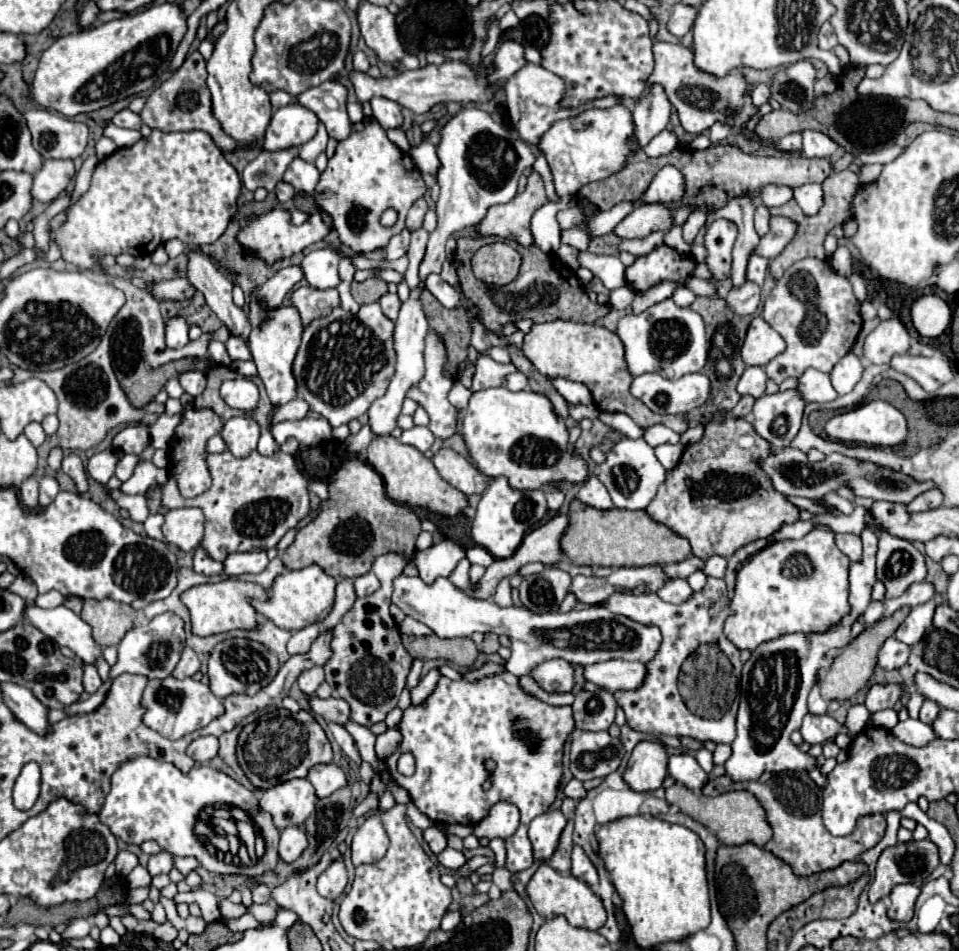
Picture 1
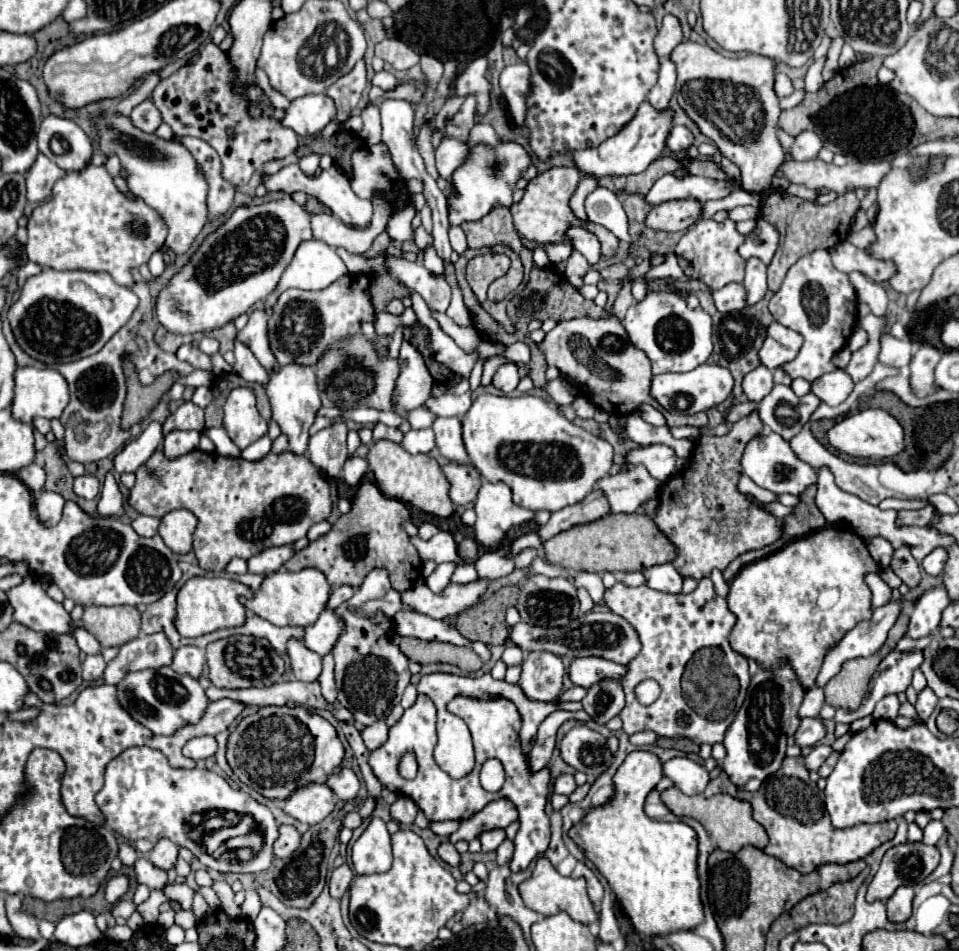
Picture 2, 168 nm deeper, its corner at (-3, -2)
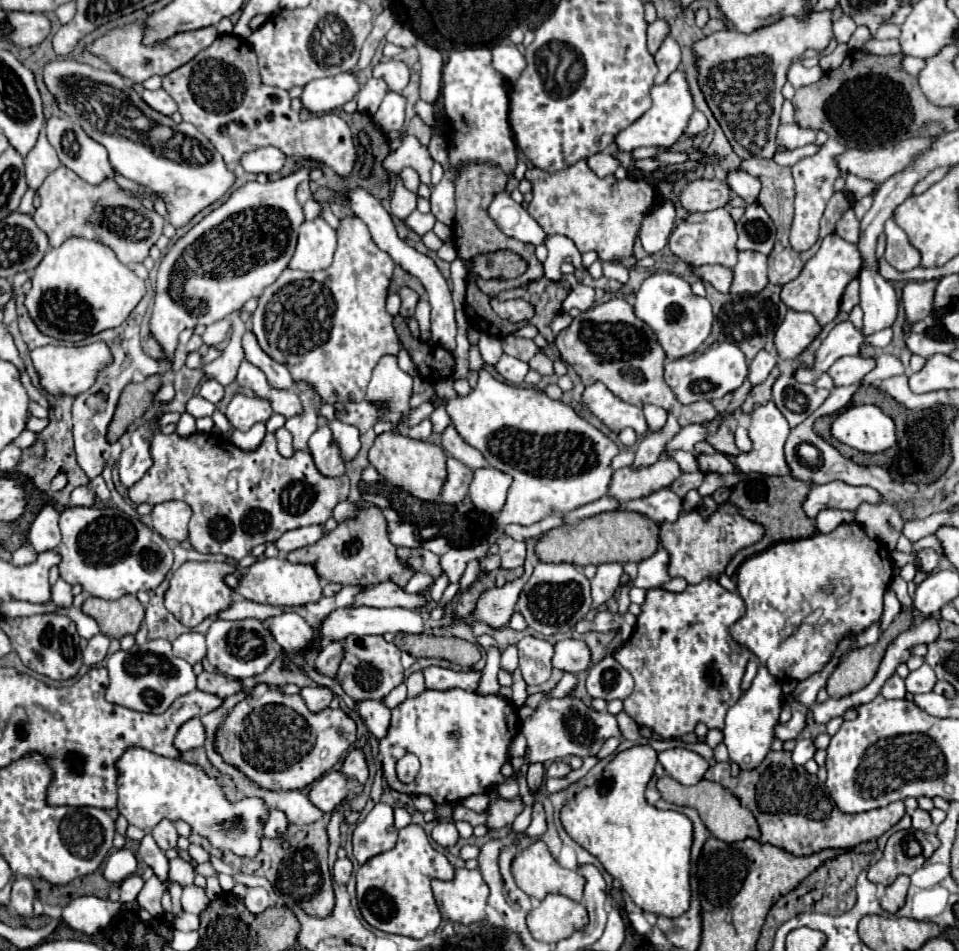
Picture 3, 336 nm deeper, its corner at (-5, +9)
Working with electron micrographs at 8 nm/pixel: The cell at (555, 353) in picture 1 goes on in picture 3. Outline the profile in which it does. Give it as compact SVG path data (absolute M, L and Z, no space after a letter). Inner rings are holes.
M612 297L610 301L594 305L588 311L574 317L572 325L556 335L556 347L560 351L562 361L574 367L584 385L600 381L614 395L622 397L624 401L636 407L662 407L674 417L678 417L678 423L682 427L692 423L706 423L718 415L710 401L682 405L676 399L674 391L664 381L666 351L658 343L654 331L636 317L634 307L624 297Z

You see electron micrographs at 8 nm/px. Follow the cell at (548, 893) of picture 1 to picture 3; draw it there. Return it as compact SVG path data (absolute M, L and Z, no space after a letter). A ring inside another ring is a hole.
M534 841L532 845L528 845L522 853L518 853L512 861L512 875L516 879L516 885L530 897L542 899L548 893L560 893L564 897L570 897L572 901L580 901L582 899L582 889L584 889L584 877L578 871L570 871L564 869L556 863L556 859L552 857L552 853L546 849L544 841Z

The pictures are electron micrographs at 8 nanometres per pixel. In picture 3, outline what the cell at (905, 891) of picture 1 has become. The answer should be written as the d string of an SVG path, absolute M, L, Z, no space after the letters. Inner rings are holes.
M900 875L892 885L888 885L884 897L880 899L882 909L888 913L896 913L906 901L908 887L910 887L910 877L906 877L906 875Z

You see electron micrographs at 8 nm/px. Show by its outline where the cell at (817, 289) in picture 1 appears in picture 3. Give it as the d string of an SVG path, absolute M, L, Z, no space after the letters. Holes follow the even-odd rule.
M832 233L832 235L828 235L822 241L818 253L804 265L802 273L794 281L790 281L790 283L786 283L782 287L780 297L790 309L794 309L794 311L808 311L808 313L812 313L818 319L820 325L826 325L838 315L840 297L844 293L844 287L854 277L858 277L858 269L860 269L858 247L854 243L844 241L836 233Z

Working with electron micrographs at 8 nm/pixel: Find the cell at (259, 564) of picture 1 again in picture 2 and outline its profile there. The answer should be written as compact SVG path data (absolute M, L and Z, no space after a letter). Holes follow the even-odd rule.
M292 546L284 548L268 548L252 558L248 558L248 572L250 574L272 574L280 570L292 558Z

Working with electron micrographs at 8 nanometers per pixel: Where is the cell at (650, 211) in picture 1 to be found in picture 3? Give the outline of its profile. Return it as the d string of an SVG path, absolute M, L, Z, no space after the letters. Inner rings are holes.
M700 179L686 185L680 195L680 203L686 211L712 211L718 207L726 207L730 201L732 189L718 179Z

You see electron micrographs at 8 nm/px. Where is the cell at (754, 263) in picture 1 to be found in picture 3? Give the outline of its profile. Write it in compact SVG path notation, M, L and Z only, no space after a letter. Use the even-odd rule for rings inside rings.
M740 251L738 263L732 269L730 293L760 293L768 285L766 255L754 251Z

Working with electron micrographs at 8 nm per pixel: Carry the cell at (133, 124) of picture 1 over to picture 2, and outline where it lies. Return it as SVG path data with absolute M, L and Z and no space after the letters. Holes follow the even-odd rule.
M144 100L142 104L138 104L132 114L130 114L132 124L142 130L142 132L154 132L162 120L160 120L160 112L156 110L156 106L150 100Z

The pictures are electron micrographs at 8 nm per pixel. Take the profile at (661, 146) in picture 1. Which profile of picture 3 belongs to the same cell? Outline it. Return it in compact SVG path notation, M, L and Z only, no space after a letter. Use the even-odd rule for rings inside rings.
M696 111L694 113L694 117L690 119L690 125L686 127L686 135L700 135L700 133L704 133L708 129L708 119L706 119L706 115L702 113L702 111Z

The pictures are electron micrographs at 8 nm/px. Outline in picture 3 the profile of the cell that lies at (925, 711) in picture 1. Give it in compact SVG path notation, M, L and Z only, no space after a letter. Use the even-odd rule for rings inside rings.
M924 663L920 669L910 671L910 675L906 677L906 689L910 693L928 693L932 691L932 687L936 685L936 673L930 669L928 663Z

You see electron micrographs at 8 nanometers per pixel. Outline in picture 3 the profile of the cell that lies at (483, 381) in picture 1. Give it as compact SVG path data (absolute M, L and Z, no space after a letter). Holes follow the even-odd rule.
M502 355L500 361L496 363L496 371L498 371L506 381L516 383L516 385L520 385L520 383L524 381L528 369L530 369L528 363L520 361L520 359L512 357L512 355Z

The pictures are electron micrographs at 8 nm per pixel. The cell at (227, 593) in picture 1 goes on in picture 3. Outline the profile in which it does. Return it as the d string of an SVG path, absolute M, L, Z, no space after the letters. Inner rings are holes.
M186 561L180 569L174 571L170 579L170 587L166 591L166 609L186 627L196 627L210 615L220 613L230 607L232 589L224 583L224 577L230 573L238 573L236 567L228 563L210 563L210 561Z

